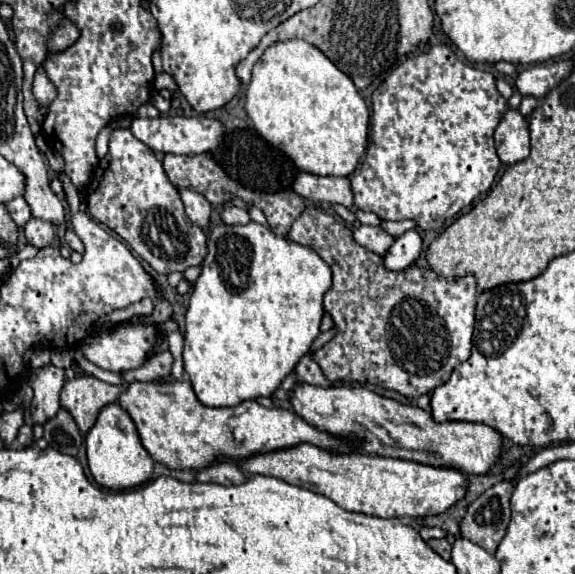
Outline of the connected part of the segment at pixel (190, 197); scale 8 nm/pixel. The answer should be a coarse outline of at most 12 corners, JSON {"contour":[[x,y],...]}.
{"contour":[[190,188],[180,190],[186,214],[202,230],[210,228],[210,202]]}

